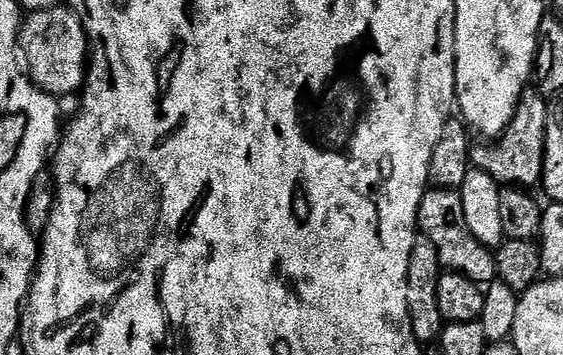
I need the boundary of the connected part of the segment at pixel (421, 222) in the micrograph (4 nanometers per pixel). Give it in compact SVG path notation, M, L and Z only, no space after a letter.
M429 189L420 201L416 224L419 233L430 238L445 271L465 274L472 282L491 284L497 281L496 254L483 246L467 227L462 200L455 189Z

